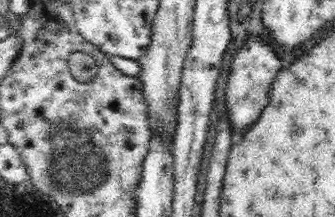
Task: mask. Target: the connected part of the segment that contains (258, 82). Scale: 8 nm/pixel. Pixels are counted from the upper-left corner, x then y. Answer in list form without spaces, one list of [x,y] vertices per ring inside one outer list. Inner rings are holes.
[[[250,35],[234,55],[228,77],[228,88],[226,88],[226,111],[236,134],[244,134],[258,120],[258,116],[262,114],[264,106],[270,100],[272,80],[280,70],[282,70],[282,62],[276,56],[274,48],[264,44],[264,40],[256,35]]]

